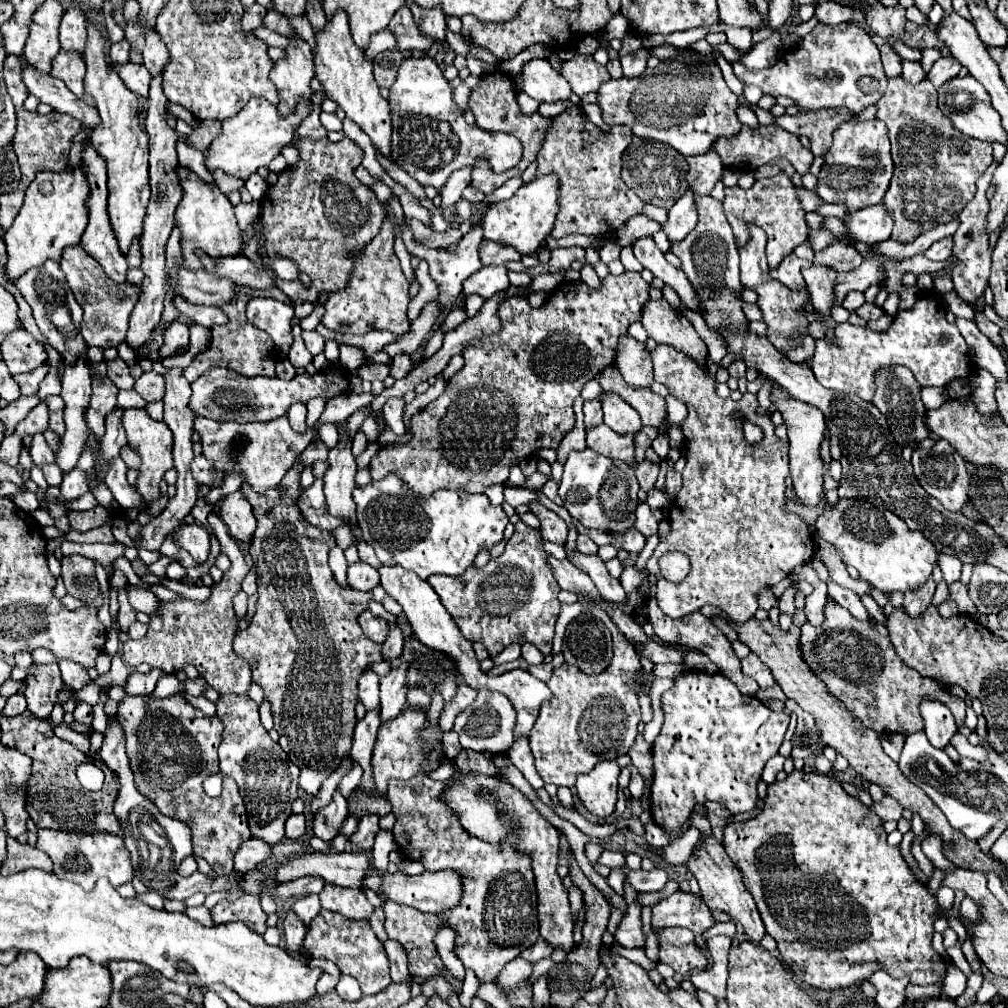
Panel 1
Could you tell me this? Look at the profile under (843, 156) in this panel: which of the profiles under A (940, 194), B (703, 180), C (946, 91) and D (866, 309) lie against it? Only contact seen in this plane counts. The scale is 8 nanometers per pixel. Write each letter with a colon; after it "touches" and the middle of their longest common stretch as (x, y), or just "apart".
A: touches (890, 155)
B: apart
C: apart
D: apart

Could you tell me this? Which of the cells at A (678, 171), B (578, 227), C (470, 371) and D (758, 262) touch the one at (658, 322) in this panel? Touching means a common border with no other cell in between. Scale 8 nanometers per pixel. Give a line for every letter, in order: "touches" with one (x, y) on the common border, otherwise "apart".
A: apart
B: apart
C: touches (641, 309)
D: apart

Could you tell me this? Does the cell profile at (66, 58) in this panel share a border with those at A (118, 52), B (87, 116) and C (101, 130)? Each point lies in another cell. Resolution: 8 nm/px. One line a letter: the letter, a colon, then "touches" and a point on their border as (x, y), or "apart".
A: apart
B: touches (66, 86)
C: touches (84, 73)

